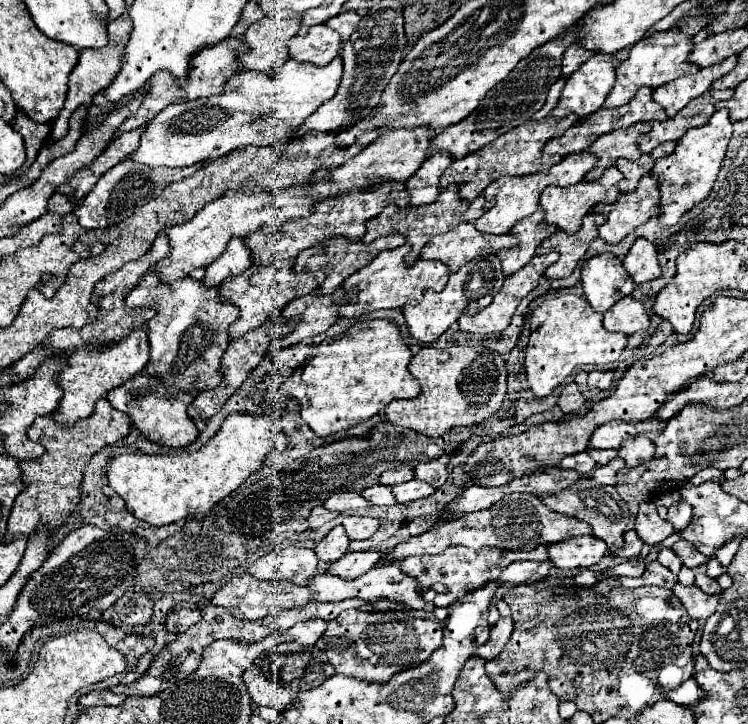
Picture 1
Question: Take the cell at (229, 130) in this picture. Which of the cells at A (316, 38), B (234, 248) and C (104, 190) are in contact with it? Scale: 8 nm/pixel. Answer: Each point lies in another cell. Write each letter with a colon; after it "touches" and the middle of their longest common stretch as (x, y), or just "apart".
A: touches (311, 63)
B: apart
C: touches (166, 165)

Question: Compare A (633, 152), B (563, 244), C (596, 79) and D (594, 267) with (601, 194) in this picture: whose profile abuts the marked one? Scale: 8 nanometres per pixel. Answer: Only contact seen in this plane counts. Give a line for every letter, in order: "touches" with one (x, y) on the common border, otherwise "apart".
A: touches (600, 176)
B: touches (577, 231)
C: apart
D: apart

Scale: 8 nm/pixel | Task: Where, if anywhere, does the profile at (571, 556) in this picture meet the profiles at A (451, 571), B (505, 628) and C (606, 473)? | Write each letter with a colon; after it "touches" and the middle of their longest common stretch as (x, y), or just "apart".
A: touches (548, 554)
B: apart
C: apart

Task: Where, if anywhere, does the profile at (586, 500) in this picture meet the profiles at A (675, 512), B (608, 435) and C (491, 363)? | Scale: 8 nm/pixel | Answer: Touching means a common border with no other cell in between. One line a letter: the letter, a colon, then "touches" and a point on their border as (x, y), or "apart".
A: apart
B: apart
C: apart

